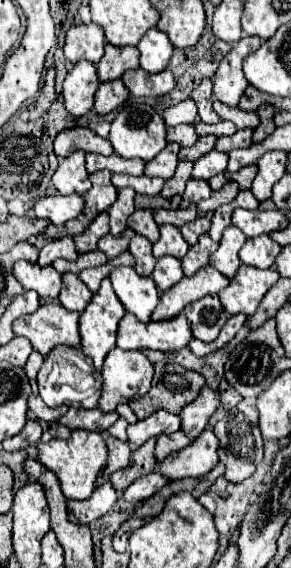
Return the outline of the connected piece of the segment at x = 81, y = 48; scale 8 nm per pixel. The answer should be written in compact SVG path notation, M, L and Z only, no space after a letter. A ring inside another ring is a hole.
M87 23L87 25L75 25L67 31L63 51L71 63L79 63L83 59L99 63L99 59L103 57L103 47L105 47L103 27Z

